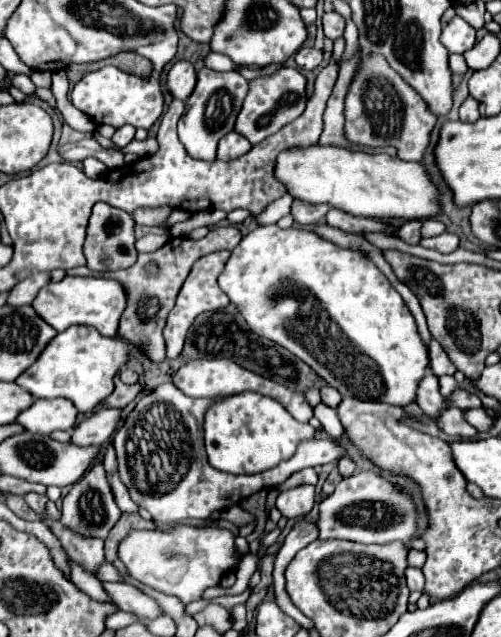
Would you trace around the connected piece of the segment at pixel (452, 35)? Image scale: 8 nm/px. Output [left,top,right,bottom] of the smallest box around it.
[442,16,476,54]

